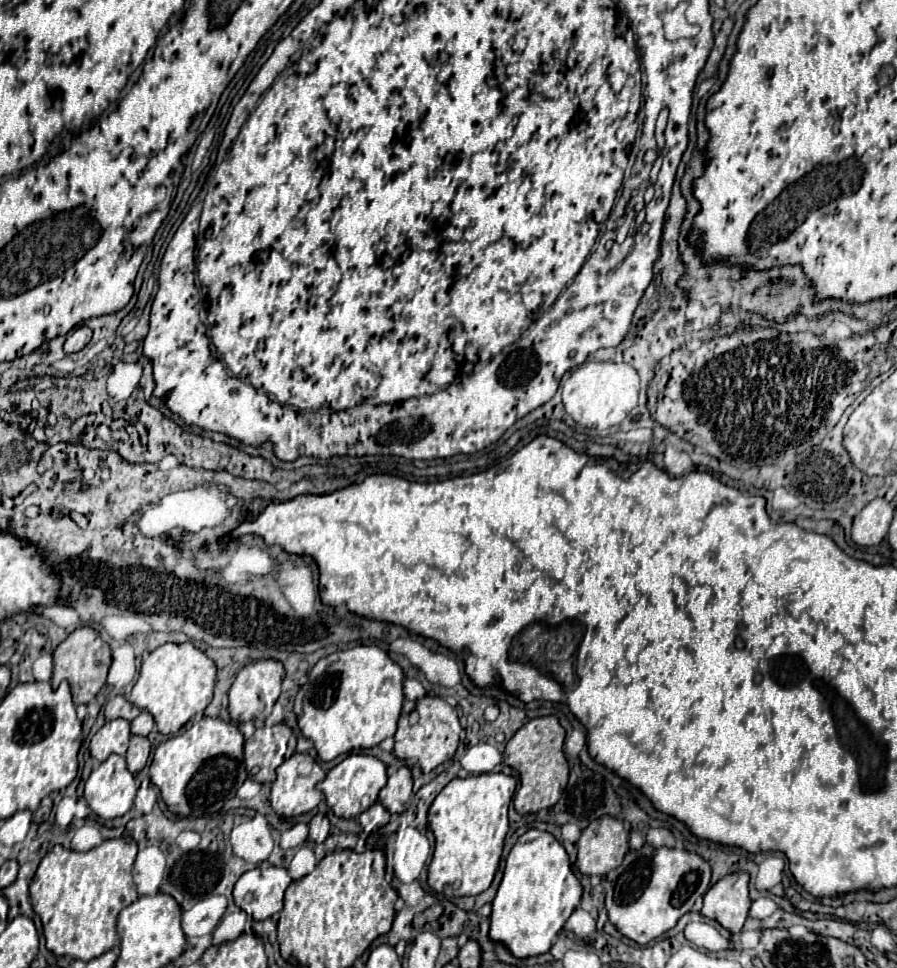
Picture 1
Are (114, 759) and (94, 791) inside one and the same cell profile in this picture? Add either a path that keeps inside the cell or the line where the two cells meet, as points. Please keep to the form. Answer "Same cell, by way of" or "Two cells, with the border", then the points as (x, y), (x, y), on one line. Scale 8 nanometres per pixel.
Same cell, by way of (95, 780)

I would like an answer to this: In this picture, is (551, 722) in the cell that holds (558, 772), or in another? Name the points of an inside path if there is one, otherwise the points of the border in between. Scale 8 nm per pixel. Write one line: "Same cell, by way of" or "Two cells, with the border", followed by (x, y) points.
Same cell, by way of (548, 746)

